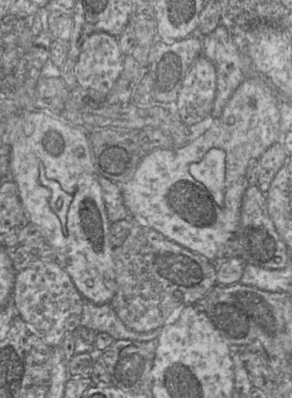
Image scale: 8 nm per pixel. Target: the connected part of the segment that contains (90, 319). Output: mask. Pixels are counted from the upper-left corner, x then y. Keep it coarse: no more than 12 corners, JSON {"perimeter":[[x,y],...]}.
{"perimeter":[[84,301],[80,326],[115,340],[148,342],[160,329],[135,332],[110,304]]}

